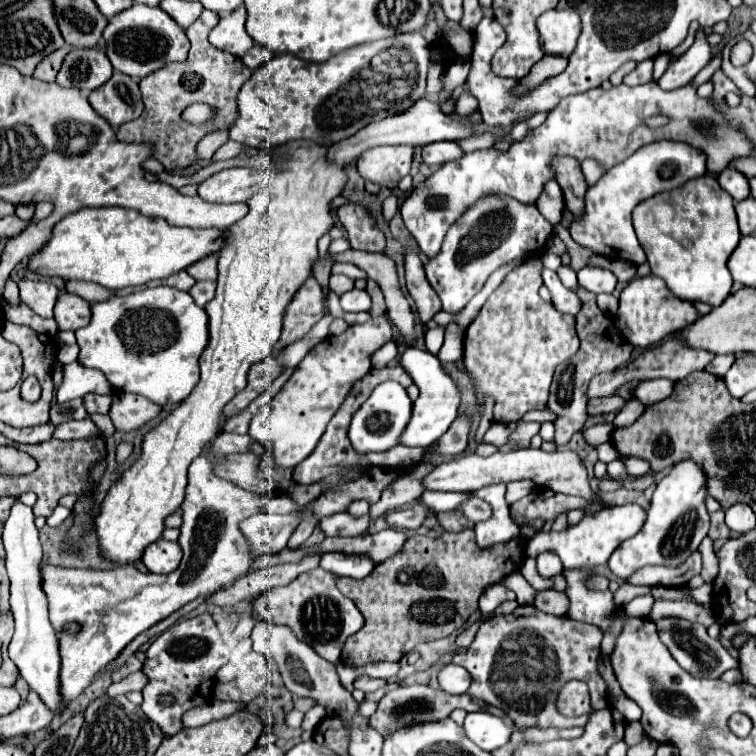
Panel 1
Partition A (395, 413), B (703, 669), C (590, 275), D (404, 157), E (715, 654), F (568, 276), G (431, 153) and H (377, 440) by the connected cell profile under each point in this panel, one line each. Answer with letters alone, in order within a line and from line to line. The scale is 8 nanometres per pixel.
A H
B E
C
D
F
G

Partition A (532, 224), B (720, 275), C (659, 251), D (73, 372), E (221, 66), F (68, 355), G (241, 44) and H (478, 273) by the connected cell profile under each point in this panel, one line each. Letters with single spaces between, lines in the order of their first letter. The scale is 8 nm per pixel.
A H
B C
D
E
F
G

